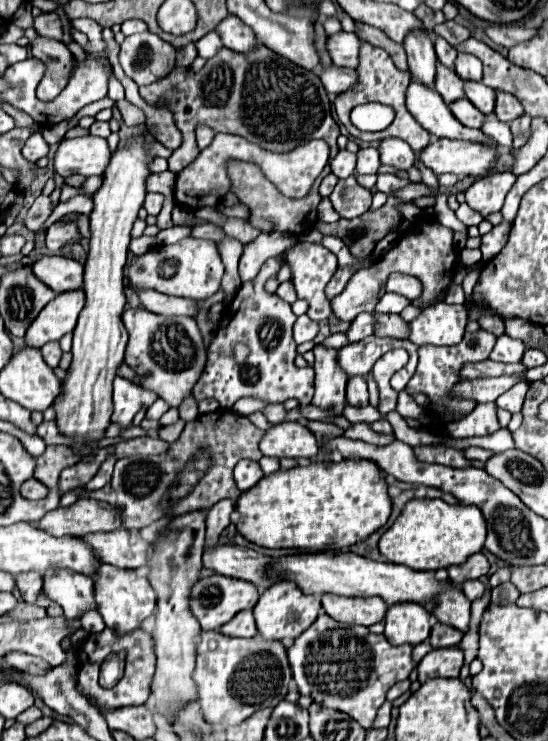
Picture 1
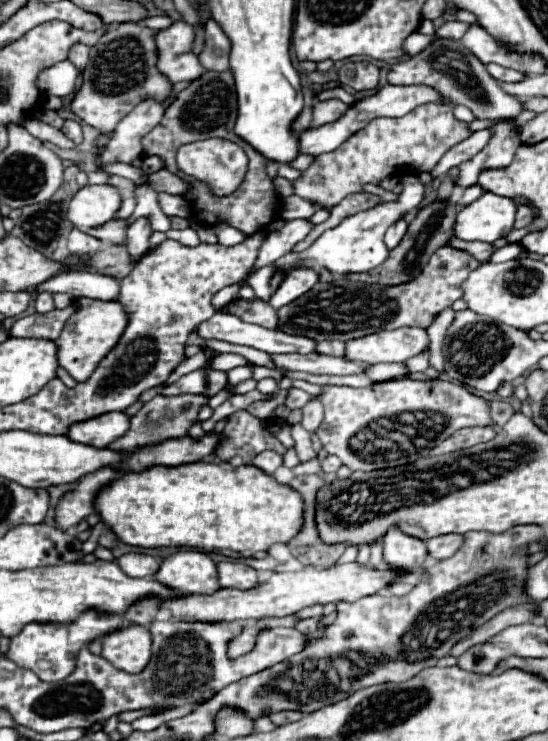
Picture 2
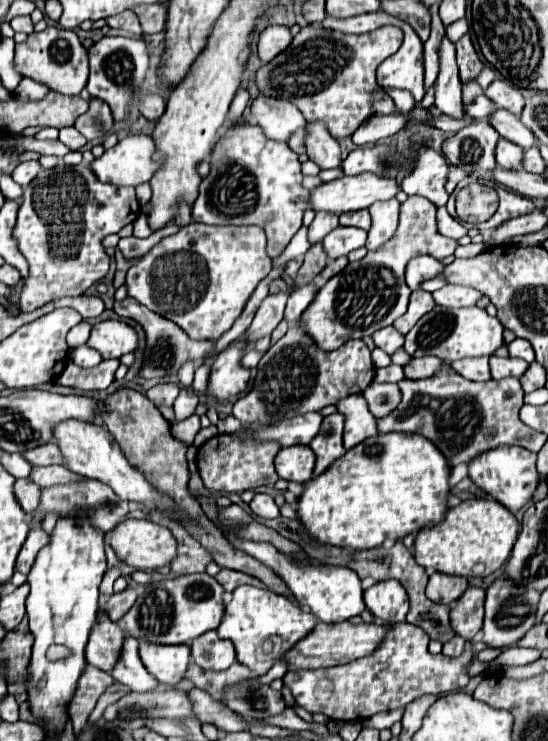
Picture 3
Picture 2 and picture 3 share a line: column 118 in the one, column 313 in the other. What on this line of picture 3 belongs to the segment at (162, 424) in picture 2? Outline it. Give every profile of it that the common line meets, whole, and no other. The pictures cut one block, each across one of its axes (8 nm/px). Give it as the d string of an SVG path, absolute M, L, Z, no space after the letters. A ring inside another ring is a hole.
M336 412L324 416L318 436L314 436L312 444L308 444L316 454L316 468L314 476L320 476L334 460L346 453L343 447L344 414Z

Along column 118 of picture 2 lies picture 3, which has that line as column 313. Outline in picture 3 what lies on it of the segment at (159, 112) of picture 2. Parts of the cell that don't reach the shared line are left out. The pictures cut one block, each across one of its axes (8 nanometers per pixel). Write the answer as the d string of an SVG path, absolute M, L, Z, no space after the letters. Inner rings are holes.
M308 122L306 124L306 138L304 138L306 154L312 162L320 166L320 170L332 170L338 168L340 158L340 146L338 140L330 136L328 128L322 122Z

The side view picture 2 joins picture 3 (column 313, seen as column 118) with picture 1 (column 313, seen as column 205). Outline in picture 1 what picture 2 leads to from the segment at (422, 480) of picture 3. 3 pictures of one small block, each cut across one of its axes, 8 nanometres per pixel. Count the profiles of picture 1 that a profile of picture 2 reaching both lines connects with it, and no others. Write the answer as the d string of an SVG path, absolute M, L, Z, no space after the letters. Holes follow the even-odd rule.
M342 460L342 462L316 462L310 466L298 466L290 470L278 470L252 492L242 492L236 502L240 518L236 520L238 532L264 548L310 548L328 550L352 546L358 540L366 540L372 532L382 528L392 514L392 500L388 496L388 484L380 468L370 460Z

